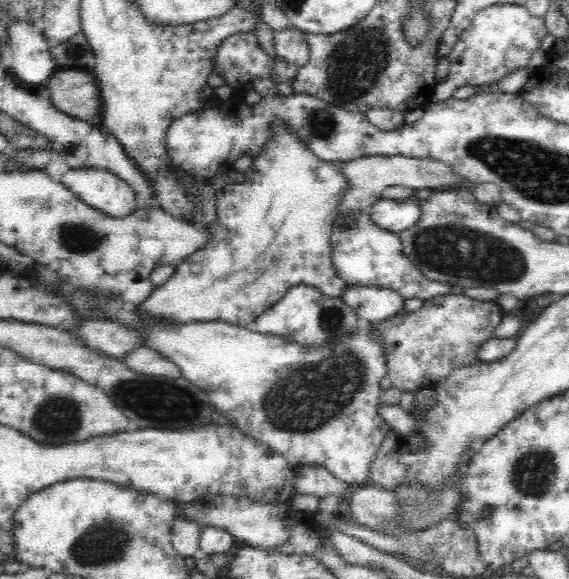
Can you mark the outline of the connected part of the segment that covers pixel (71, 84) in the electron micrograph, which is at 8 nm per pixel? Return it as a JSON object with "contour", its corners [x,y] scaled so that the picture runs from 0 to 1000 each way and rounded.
{"contour":[[[97,124],[79,145],[91,181],[135,207],[176,218],[179,211],[179,173],[174,147],[160,126]]]}

